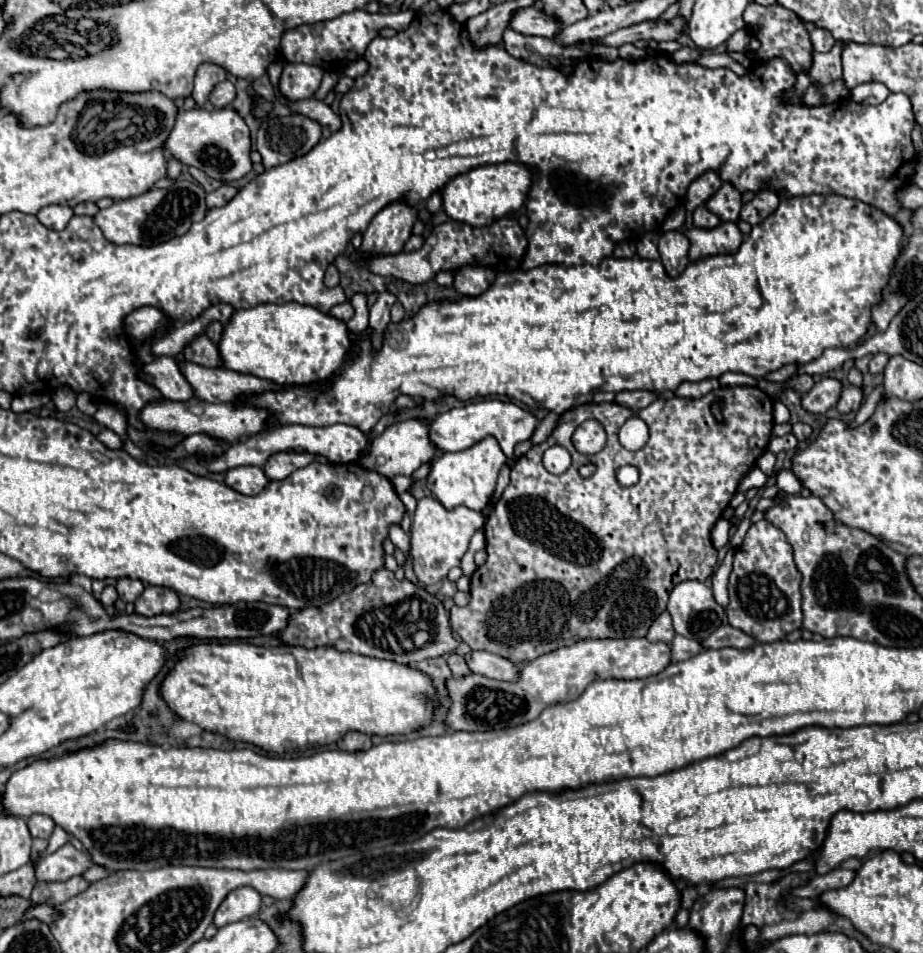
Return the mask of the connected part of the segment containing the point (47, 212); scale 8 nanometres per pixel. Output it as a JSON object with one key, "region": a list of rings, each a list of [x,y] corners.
{"region":[[[46,206],[36,216],[50,230],[64,230],[74,212],[68,206]]]}

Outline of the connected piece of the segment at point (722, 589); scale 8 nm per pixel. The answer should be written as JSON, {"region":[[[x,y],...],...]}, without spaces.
{"region":[[[730,548],[720,564],[720,568],[714,572],[712,576],[712,590],[716,602],[726,608],[728,606],[728,576],[732,572],[732,558],[734,558],[734,550]]]}

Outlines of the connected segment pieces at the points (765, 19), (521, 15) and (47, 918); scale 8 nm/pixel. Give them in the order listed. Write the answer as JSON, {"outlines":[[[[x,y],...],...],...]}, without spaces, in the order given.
{"outlines":[[[[750,2],[748,8],[744,10],[742,18],[746,22],[748,32],[760,42],[760,48],[756,52],[754,62],[756,60],[758,62],[762,62],[762,60],[766,62],[770,58],[784,58],[794,74],[810,70],[812,54],[814,54],[814,48],[812,48],[812,42],[810,42],[810,34],[806,30],[806,24],[792,10],[786,10],[778,2],[772,4],[772,6],[760,6],[756,2]]],[[[528,6],[528,8],[518,8],[508,24],[514,32],[524,34],[524,36],[542,36],[542,38],[552,38],[560,28],[554,18],[542,14],[538,6]]],[[[40,904],[40,906],[34,906],[32,910],[28,910],[26,918],[38,918],[38,920],[50,924],[54,918],[58,918],[58,912],[56,912],[56,908],[52,908],[48,904]]]]}

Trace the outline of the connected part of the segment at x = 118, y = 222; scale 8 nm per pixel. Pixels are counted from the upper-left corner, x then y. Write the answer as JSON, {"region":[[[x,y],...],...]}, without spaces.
{"region":[[[178,180],[174,186],[166,190],[150,190],[146,194],[118,200],[112,206],[98,210],[94,222],[100,226],[106,240],[112,244],[134,244],[134,246],[156,246],[168,242],[176,236],[182,236],[190,230],[194,222],[200,222],[208,208],[204,202],[204,188],[198,182]]]}

